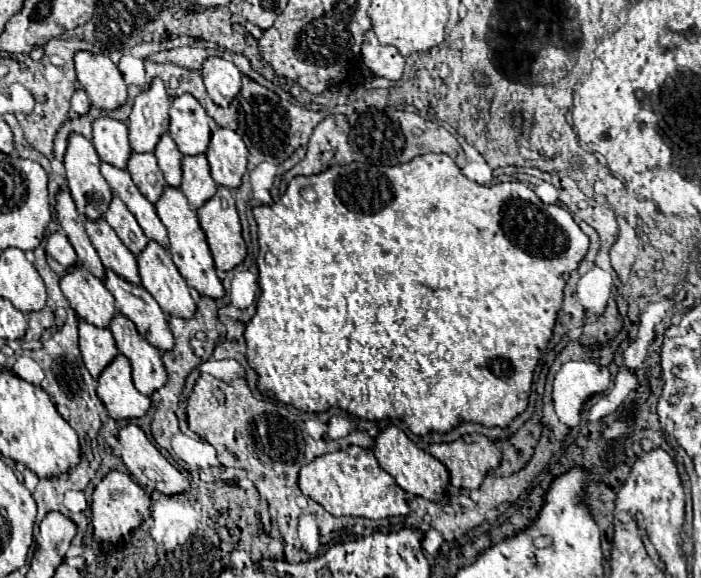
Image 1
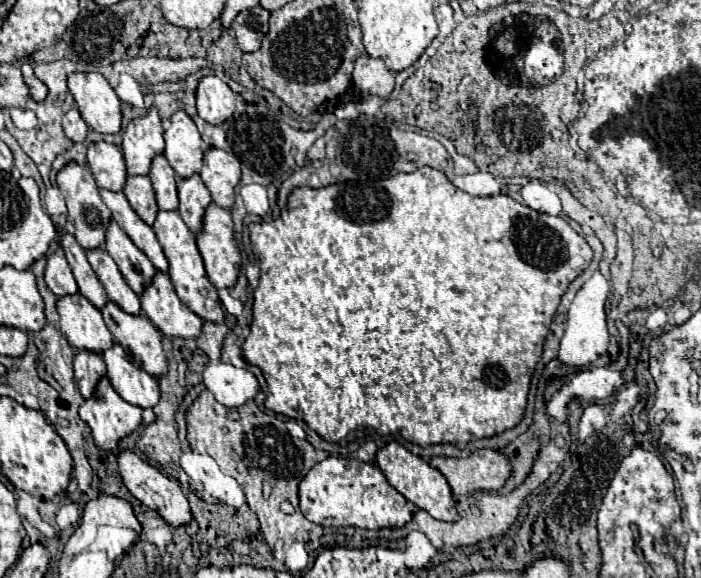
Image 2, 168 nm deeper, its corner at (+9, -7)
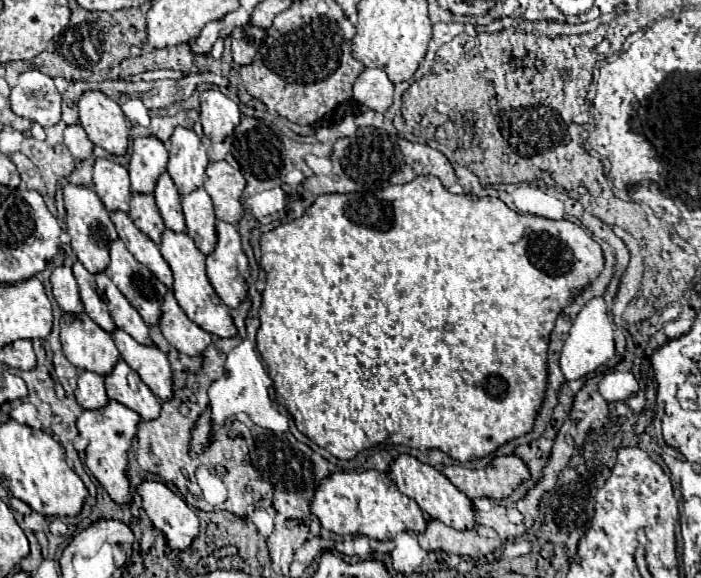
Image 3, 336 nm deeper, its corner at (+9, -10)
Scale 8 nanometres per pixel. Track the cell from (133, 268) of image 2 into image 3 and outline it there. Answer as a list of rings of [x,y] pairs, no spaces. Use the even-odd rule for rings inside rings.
[[[117,238],[115,242],[111,242],[109,254],[111,262],[105,270],[107,276],[135,306],[135,310],[147,324],[157,324],[167,286],[161,284],[147,266],[133,258],[123,240]]]

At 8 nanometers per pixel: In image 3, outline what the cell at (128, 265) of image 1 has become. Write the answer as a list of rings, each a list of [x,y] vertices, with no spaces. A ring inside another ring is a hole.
[[[97,272],[95,280],[97,280],[97,290],[99,290],[99,294],[103,294],[103,300],[109,308],[109,314],[111,314],[113,322],[117,324],[117,328],[125,330],[141,344],[151,344],[143,318],[131,306],[131,302],[127,302],[127,298],[123,298],[121,290],[111,282],[111,278],[105,272]]]

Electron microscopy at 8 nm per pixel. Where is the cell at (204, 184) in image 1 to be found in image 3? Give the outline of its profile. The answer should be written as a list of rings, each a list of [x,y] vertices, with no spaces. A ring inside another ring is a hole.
[[[197,188],[191,194],[181,196],[181,206],[185,214],[187,234],[195,240],[197,248],[203,254],[209,254],[215,248],[217,234],[215,234],[215,212],[213,202],[205,188]]]

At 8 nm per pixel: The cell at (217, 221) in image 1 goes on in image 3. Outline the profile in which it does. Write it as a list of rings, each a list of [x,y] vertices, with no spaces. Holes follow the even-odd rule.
[[[217,220],[215,228],[217,246],[207,254],[207,276],[219,298],[229,308],[237,308],[247,294],[249,262],[241,248],[237,228],[223,220]]]

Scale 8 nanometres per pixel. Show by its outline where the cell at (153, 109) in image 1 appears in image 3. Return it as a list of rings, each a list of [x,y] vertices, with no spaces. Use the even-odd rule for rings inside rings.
[[[139,136],[131,144],[129,176],[133,192],[153,192],[157,178],[165,172],[167,148],[155,136]]]

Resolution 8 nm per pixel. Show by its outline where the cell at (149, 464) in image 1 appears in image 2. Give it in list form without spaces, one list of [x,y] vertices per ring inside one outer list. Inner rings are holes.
[[[121,451],[119,457],[117,457],[117,463],[119,463],[119,473],[123,477],[123,483],[125,487],[143,503],[147,505],[149,509],[157,511],[171,527],[181,527],[181,525],[189,525],[193,521],[193,513],[189,509],[189,501],[187,497],[183,495],[179,483],[175,479],[169,479],[165,477],[161,471],[157,471],[155,467],[151,467],[149,463],[141,461],[135,453],[131,451]]]

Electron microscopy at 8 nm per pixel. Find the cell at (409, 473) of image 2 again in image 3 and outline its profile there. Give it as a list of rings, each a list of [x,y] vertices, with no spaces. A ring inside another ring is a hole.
[[[399,454],[389,468],[389,478],[397,484],[397,488],[409,496],[411,500],[415,500],[419,504],[419,508],[423,512],[427,512],[431,518],[455,528],[455,530],[471,530],[475,520],[473,520],[473,506],[471,500],[459,492],[439,470],[435,470],[429,464],[419,462],[415,456],[411,454]]]

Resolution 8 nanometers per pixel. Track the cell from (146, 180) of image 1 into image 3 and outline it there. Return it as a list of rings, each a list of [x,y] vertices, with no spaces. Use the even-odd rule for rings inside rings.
[[[133,194],[129,204],[129,218],[143,234],[147,234],[155,244],[159,244],[165,224],[155,206],[153,194]]]

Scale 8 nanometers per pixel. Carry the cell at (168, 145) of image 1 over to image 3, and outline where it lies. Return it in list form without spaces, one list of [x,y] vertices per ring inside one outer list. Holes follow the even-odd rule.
[[[163,172],[159,176],[153,196],[157,200],[157,208],[165,220],[165,226],[171,228],[173,232],[183,232],[185,220],[183,220],[183,212],[181,212],[181,196],[167,172]]]

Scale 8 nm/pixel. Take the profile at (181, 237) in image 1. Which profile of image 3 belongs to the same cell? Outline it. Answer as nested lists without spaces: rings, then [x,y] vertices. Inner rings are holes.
[[[165,230],[159,250],[163,254],[163,258],[167,260],[167,264],[173,270],[173,294],[179,302],[179,306],[183,308],[183,312],[197,324],[201,326],[205,332],[211,332],[219,338],[231,338],[237,334],[237,328],[227,312],[227,306],[219,300],[219,296],[215,294],[213,286],[209,284],[209,278],[205,274],[205,254],[195,246],[193,238],[187,232],[173,232],[173,230]]]

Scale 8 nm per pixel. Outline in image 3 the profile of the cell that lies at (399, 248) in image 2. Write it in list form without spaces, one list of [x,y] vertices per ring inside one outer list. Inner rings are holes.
[[[417,176],[413,182],[407,184],[395,184],[395,186],[387,186],[383,190],[375,190],[375,192],[349,192],[349,194],[323,194],[319,196],[301,218],[289,222],[289,224],[281,224],[275,230],[269,230],[267,234],[261,236],[259,240],[261,244],[261,268],[265,270],[265,290],[263,290],[263,302],[259,308],[259,320],[261,326],[257,330],[257,350],[267,366],[267,372],[273,380],[273,388],[275,388],[275,400],[279,406],[287,408],[289,414],[295,420],[295,426],[299,428],[299,432],[303,432],[311,442],[315,442],[321,448],[327,448],[333,456],[341,458],[341,460],[349,460],[355,458],[361,450],[377,446],[385,440],[393,442],[393,444],[403,444],[409,448],[417,448],[417,450],[431,450],[431,448],[439,448],[445,454],[449,454],[453,460],[457,462],[467,462],[467,460],[477,460],[481,456],[487,456],[491,452],[495,452],[499,446],[503,446],[505,442],[509,442],[511,438],[517,438],[521,434],[527,434],[533,428],[533,420],[537,414],[537,408],[543,400],[545,394],[545,378],[547,378],[547,346],[549,346],[549,334],[555,326],[555,320],[559,316],[559,312],[571,304],[571,300],[581,294],[581,290],[585,286],[589,286],[589,282],[593,282],[599,272],[603,270],[603,254],[601,254],[601,246],[589,236],[589,232],[585,232],[581,226],[569,222],[569,220],[549,220],[549,218],[541,218],[541,216],[533,216],[533,214],[519,214],[515,210],[511,210],[505,202],[501,202],[499,198],[491,198],[491,196],[473,196],[473,194],[451,194],[435,176]]]

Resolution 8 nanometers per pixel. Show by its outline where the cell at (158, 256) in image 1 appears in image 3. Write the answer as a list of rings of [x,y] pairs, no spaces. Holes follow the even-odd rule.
[[[167,290],[163,298],[159,328],[171,346],[189,356],[201,354],[211,344],[211,334],[187,318],[173,296],[173,290]]]

